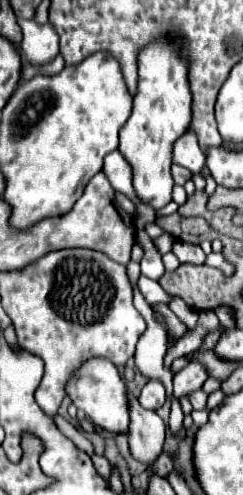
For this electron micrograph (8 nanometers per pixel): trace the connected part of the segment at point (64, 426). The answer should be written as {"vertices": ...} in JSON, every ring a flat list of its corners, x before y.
{"vertices":[[59,414,55,415,53,418,56,426,59,430,66,435,70,440,74,442,74,444,80,449,84,451,89,456,94,454,93,445,84,437,84,435,71,423,61,417]]}

